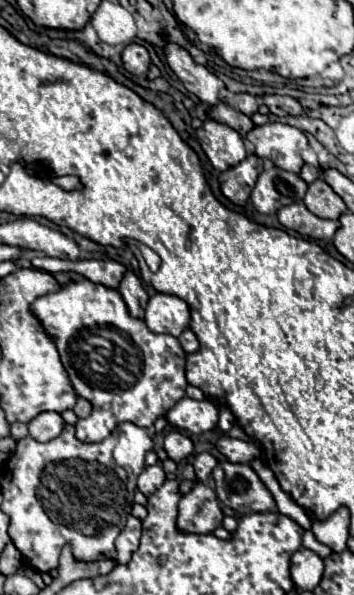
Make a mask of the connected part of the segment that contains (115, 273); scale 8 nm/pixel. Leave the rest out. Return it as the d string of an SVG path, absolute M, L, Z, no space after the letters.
M34 257L32 265L38 269L44 269L48 273L56 271L76 271L90 279L92 283L100 283L108 289L118 289L124 275L126 275L126 265L106 259L106 261L62 261L54 257Z

